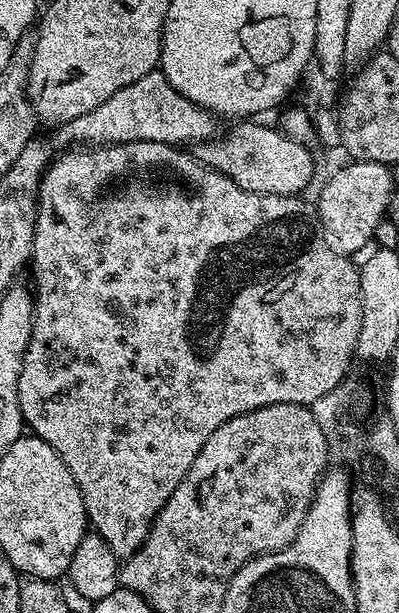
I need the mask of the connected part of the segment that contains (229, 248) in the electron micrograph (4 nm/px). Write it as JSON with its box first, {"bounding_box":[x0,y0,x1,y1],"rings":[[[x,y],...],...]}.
{"bounding_box":[18,141,361,559],"rings":[[[133,141],[132,143],[103,145],[91,149],[74,147],[69,151],[59,152],[47,165],[38,188],[38,214],[34,224],[34,251],[32,254],[34,326],[32,327],[32,339],[28,339],[28,351],[24,355],[24,367],[20,367],[20,383],[18,384],[20,411],[25,428],[33,436],[44,439],[44,443],[48,443],[48,447],[52,447],[52,451],[56,451],[56,455],[60,455],[60,459],[68,467],[68,471],[76,479],[82,492],[89,528],[98,533],[108,543],[108,547],[112,547],[112,551],[119,559],[130,557],[146,542],[146,536],[150,534],[150,528],[153,527],[164,503],[168,503],[172,491],[176,491],[176,487],[182,482],[184,475],[188,475],[188,467],[192,467],[196,455],[200,455],[200,447],[204,447],[204,443],[208,443],[208,435],[212,435],[212,431],[216,431],[216,427],[224,427],[224,423],[228,423],[228,419],[236,419],[236,415],[244,415],[248,411],[259,409],[276,401],[296,403],[307,407],[313,406],[316,399],[324,399],[324,395],[328,395],[335,387],[347,380],[349,373],[346,372],[350,369],[350,360],[355,360],[355,349],[361,334],[361,275],[359,268],[353,264],[351,258],[334,248],[330,238],[326,235],[326,228],[323,227],[322,220],[318,218],[317,208],[311,202],[309,205],[308,202],[302,200],[306,199],[298,195],[281,197],[280,195],[264,195],[256,191],[244,191],[244,187],[240,187],[232,179],[228,179],[228,175],[209,169],[207,165],[197,161],[193,152],[155,141]]]}

